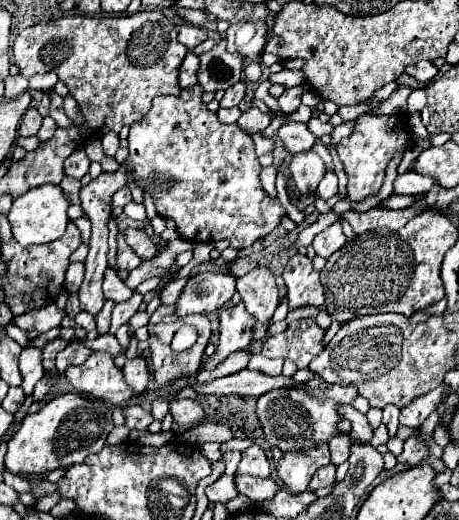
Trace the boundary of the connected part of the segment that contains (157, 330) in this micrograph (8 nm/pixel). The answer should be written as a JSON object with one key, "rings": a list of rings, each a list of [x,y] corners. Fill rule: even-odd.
{"rings":[[[159,306],[155,310],[155,314],[149,318],[149,350],[151,350],[151,364],[153,364],[153,374],[155,374],[155,382],[159,386],[167,386],[167,382],[179,378],[179,376],[193,376],[199,366],[201,366],[201,356],[205,352],[205,346],[209,342],[209,336],[211,336],[211,322],[207,316],[185,316],[185,318],[179,318],[175,316],[175,306]],[[181,324],[189,324],[197,330],[199,338],[197,342],[189,348],[189,350],[183,350],[183,352],[175,352],[171,348],[171,340],[175,336],[175,332],[181,328]]]}

